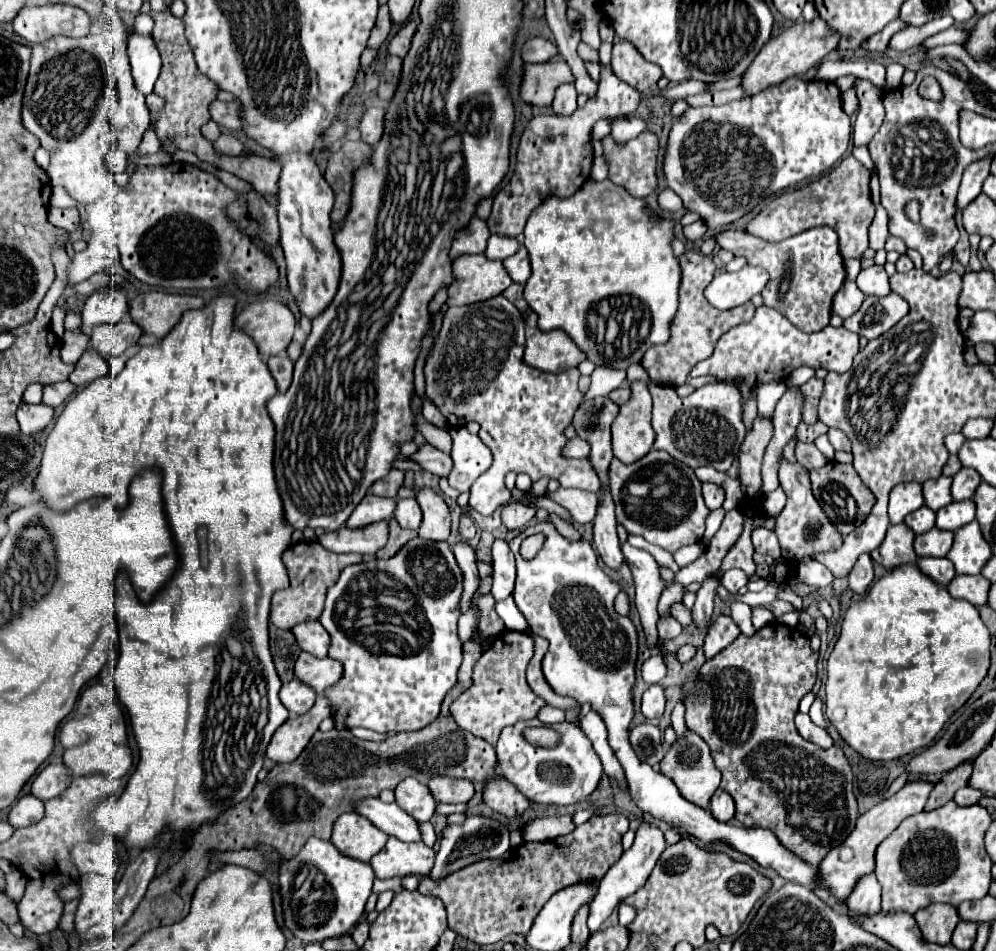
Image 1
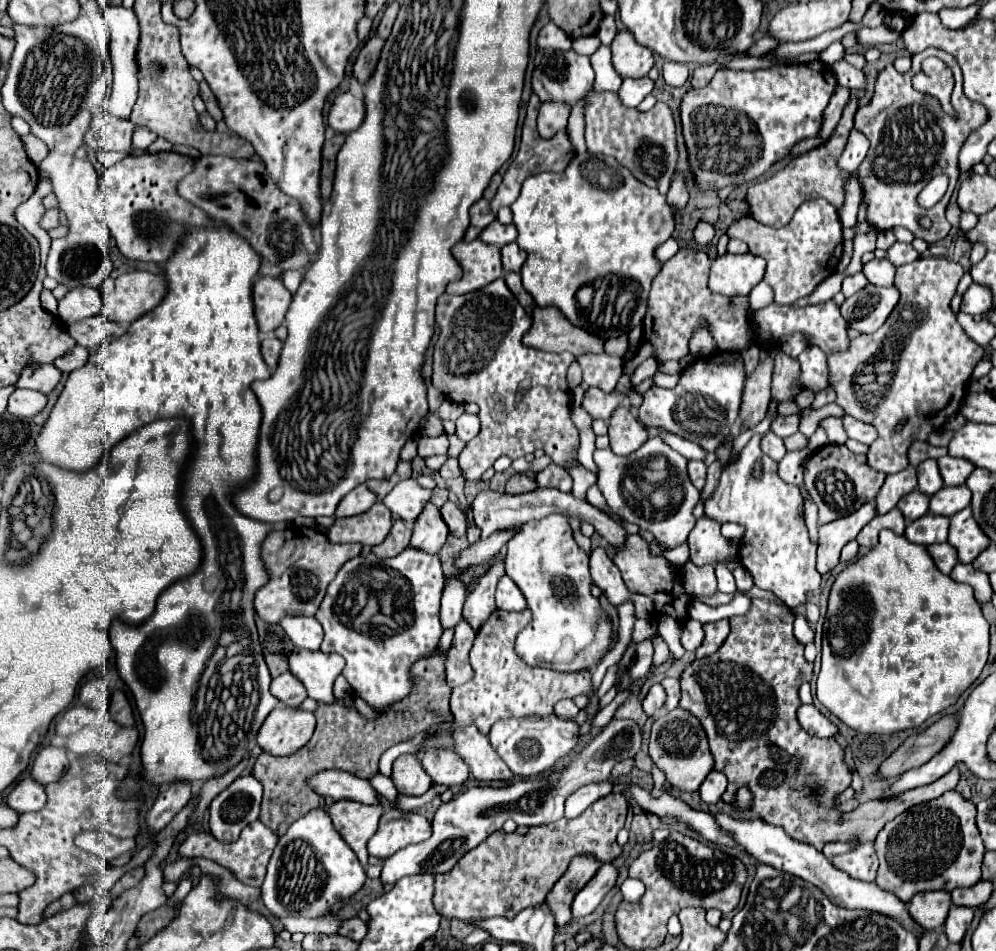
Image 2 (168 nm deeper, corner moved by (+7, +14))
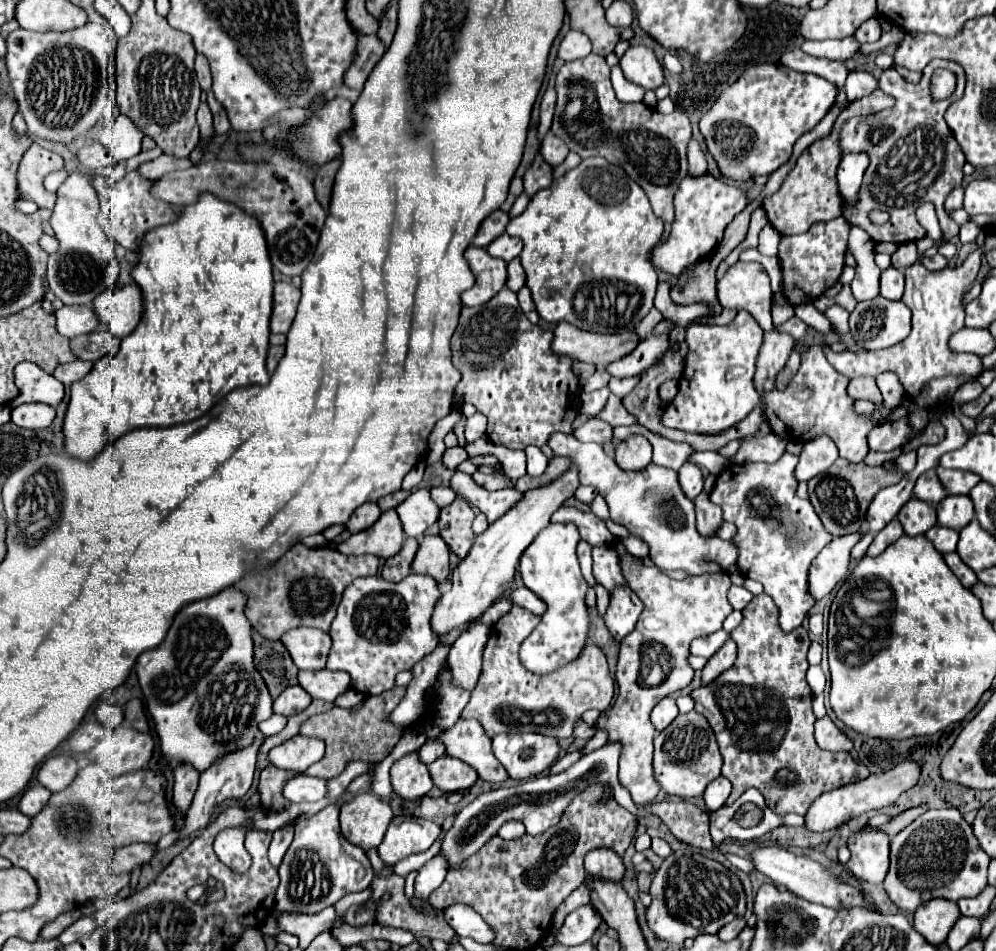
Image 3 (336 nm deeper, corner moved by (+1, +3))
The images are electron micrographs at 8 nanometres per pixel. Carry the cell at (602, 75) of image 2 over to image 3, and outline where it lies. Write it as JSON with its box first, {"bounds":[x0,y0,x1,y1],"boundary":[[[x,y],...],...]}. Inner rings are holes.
{"bounds":[611,65,645,101],"boundary":[[[619,65],[611,67],[611,83],[613,83],[613,89],[615,89],[615,93],[617,93],[617,97],[619,97],[621,101],[641,101],[641,99],[643,99],[645,89],[629,83],[629,81],[623,77]]]}

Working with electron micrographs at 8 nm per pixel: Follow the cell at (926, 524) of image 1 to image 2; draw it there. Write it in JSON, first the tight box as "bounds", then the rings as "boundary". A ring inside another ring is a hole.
{"bounds":[897,490,929,522],"boundary":[[[919,490],[909,492],[907,496],[903,496],[899,500],[897,508],[903,512],[907,522],[913,522],[913,520],[917,520],[917,518],[921,518],[921,516],[925,516],[929,512],[929,496],[925,496]]]}

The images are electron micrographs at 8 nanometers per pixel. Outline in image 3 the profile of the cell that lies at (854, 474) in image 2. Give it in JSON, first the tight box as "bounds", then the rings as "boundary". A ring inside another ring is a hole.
{"bounds":[807,459,903,537],"boundary":[[[837,459],[823,475],[817,475],[815,479],[807,483],[809,499],[811,499],[811,505],[815,507],[815,513],[823,521],[825,529],[833,537],[849,535],[849,533],[865,529],[865,515],[877,491],[881,491],[887,485],[899,483],[901,477],[903,473],[899,471],[889,473],[889,471],[883,471],[881,467],[869,467],[865,463],[851,463],[847,459]]]}

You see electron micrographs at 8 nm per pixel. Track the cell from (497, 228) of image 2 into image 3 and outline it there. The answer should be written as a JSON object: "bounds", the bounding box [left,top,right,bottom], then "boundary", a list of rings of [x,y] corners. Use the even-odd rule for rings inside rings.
{"bounds":[487,233,523,263],"boundary":[[[503,233],[499,239],[495,239],[493,243],[487,245],[487,253],[491,257],[505,259],[505,263],[509,263],[511,259],[515,259],[521,251],[523,251],[523,241],[519,237],[511,237],[507,233]]]}

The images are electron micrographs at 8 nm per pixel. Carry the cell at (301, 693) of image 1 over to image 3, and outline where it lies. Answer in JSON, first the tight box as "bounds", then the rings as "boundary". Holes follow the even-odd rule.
{"bounds":[273,685,311,717],"boundary":[[[295,685],[295,687],[287,687],[273,703],[273,711],[279,713],[279,715],[285,715],[285,717],[291,717],[291,715],[297,715],[301,713],[303,709],[307,709],[311,705],[311,697],[309,693]]]}

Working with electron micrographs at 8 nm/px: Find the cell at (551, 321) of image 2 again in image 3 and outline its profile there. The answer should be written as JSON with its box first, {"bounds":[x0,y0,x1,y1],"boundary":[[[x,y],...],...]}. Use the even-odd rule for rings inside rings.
{"bounds":[551,321,639,367],"boundary":[[[565,321],[557,323],[553,331],[551,349],[557,355],[569,355],[575,361],[591,363],[595,367],[607,367],[613,361],[619,361],[637,347],[639,339],[633,333],[619,335],[599,335],[581,331]]]}

